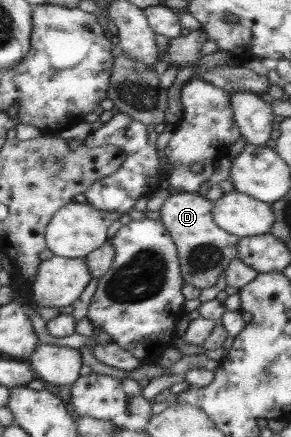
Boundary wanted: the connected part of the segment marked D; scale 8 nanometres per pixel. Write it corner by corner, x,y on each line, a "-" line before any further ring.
198,193
170,194
160,211
160,221
168,229
177,246
180,274
186,283
201,289
210,288
217,282
218,275
237,258
239,237
228,233
214,222
211,210
213,201

